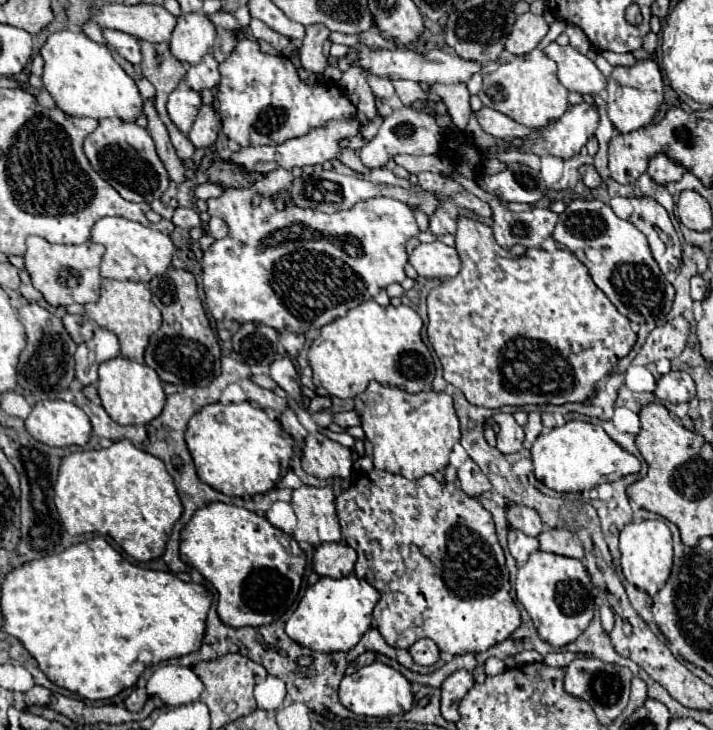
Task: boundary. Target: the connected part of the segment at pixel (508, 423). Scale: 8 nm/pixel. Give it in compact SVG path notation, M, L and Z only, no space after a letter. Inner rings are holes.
M496 412L492 416L498 424L500 424L500 432L496 436L496 446L502 454L512 454L516 450L520 450L522 440L524 440L524 430L522 426L518 426L512 418L512 414L506 412Z

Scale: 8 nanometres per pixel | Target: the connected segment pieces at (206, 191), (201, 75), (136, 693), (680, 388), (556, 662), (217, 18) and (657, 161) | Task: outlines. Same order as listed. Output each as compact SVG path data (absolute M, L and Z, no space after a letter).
M206 182L206 184L200 184L196 188L196 196L202 198L202 200L218 198L218 196L222 196L222 192L224 192L224 186L222 184L216 184L216 182Z
M206 54L198 64L192 64L188 72L184 74L184 82L192 90L204 90L204 88L218 86L220 82L218 62L212 58L212 54Z
M134 688L134 690L130 692L130 696L126 698L126 708L132 710L132 712L140 712L140 710L144 708L146 700L148 700L146 690L144 690L144 688Z
M668 372L668 374L660 376L660 380L656 382L654 394L660 400L678 404L678 402L692 400L696 394L696 388L694 388L694 380L690 378L688 372Z
M558 652L544 656L544 662L548 666L568 666L572 660L574 660L574 652Z
M216 12L216 14L212 14L210 18L214 18L214 24L216 24L218 28L222 28L222 30L236 30L236 28L238 28L236 18L234 18L232 14L228 14L228 12Z
M660 152L650 160L650 166L648 166L646 172L652 174L652 178L656 178L656 182L668 184L668 182L680 180L682 174L684 174L684 168L674 158Z

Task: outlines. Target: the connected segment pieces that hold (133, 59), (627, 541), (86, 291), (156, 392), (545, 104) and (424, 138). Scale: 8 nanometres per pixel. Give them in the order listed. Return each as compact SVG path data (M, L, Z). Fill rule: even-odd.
M102 28L102 36L106 38L106 42L124 58L128 60L130 64L138 66L140 64L140 46L138 46L138 40L130 34L124 34L124 32L118 32L118 30L108 30L108 28Z
M642 520L630 522L620 532L620 552L622 552L622 572L630 584L654 596L668 580L672 568L672 534L662 520Z
M32 236L26 238L24 264L32 278L32 286L42 292L44 300L52 306L70 306L70 304L90 304L100 298L100 260L104 246L86 242L80 246L50 244L44 238Z
M116 356L116 358L100 364L98 396L100 396L100 402L102 402L104 410L108 412L108 416L122 426L148 424L152 418L156 418L160 414L160 410L164 408L164 400L166 400L158 374L150 366L128 360L124 356Z
M540 48L532 50L532 54L516 56L508 64L500 64L494 72L488 72L478 96L484 106L498 110L528 128L544 126L548 120L560 118L568 108L568 90L556 76L556 64L546 58Z
M404 106L394 110L384 120L378 134L362 148L360 160L370 168L382 168L386 162L390 162L394 156L400 156L400 154L416 154L416 156L438 154L442 142L444 142L444 128L438 126L434 116L428 116L426 112L418 112L412 106Z

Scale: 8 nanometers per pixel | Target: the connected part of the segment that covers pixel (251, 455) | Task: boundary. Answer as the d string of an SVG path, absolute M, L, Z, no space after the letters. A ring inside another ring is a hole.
M214 402L190 418L186 444L202 482L226 496L254 496L272 490L288 472L294 440L276 420L270 420L262 408L250 402Z

